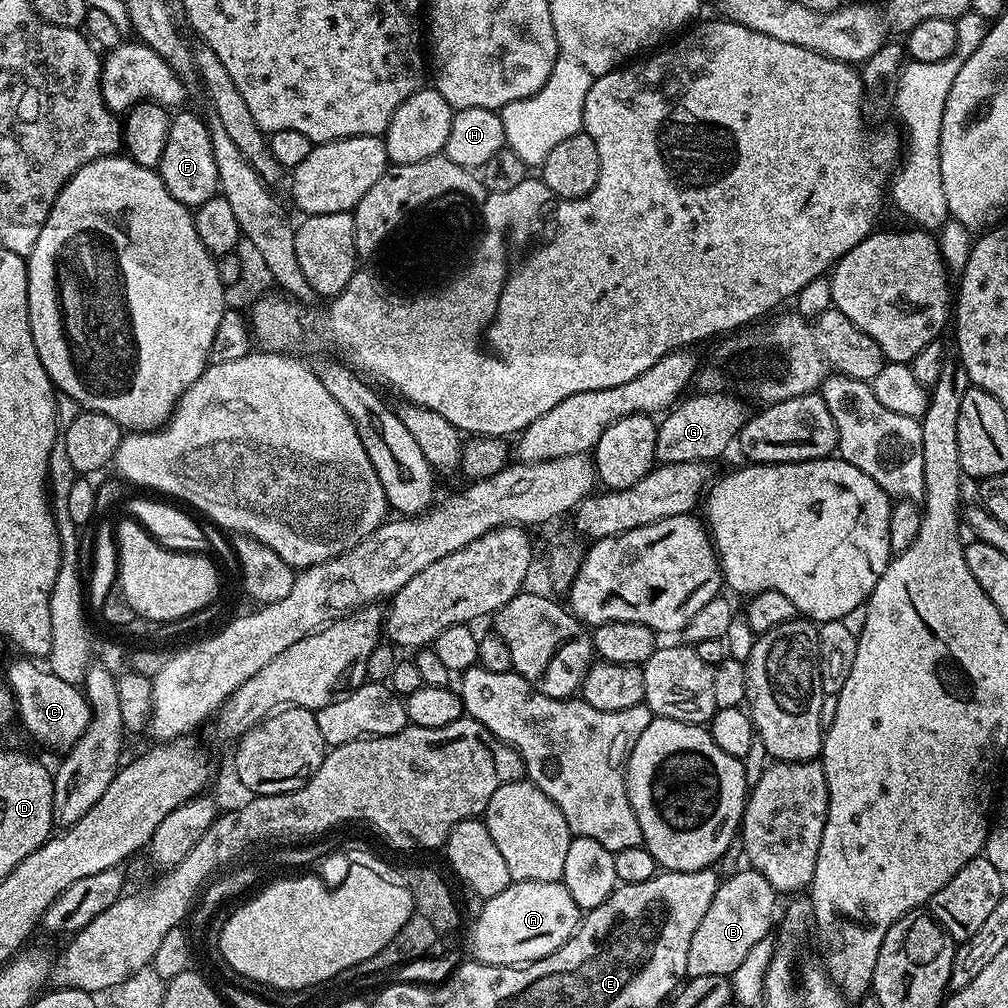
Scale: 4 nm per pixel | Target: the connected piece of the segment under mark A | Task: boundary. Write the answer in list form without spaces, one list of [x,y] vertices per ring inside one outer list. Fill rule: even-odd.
[[[518,880],[502,894],[483,901],[472,928],[471,959],[480,964],[515,968],[546,958],[567,942],[580,924],[582,909],[570,898],[570,890],[560,880],[534,882]]]

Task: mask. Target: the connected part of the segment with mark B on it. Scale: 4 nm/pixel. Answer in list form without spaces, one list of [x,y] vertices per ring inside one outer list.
[[[748,866],[745,869],[745,872],[734,873],[729,880],[721,879],[714,902],[710,902],[710,910],[706,910],[702,922],[698,922],[698,930],[694,930],[694,938],[690,938],[690,954],[686,954],[689,977],[731,977],[746,953],[756,943],[769,939],[774,928],[772,911],[776,908],[778,893],[755,868]]]

